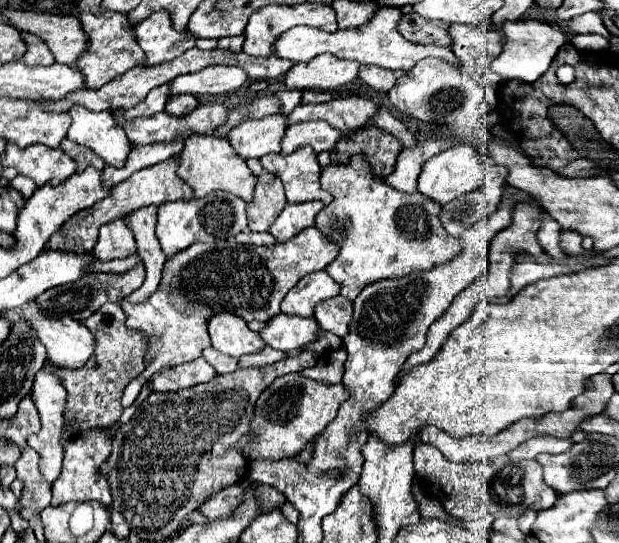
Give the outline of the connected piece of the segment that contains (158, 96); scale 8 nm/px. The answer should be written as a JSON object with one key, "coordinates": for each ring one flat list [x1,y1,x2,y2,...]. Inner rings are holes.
{"coordinates":[[168,84,154,88,144,102,140,102,138,106,130,108,130,110,120,110,120,114,124,118,138,118,138,116,152,116,164,110,164,104,168,100]]}

